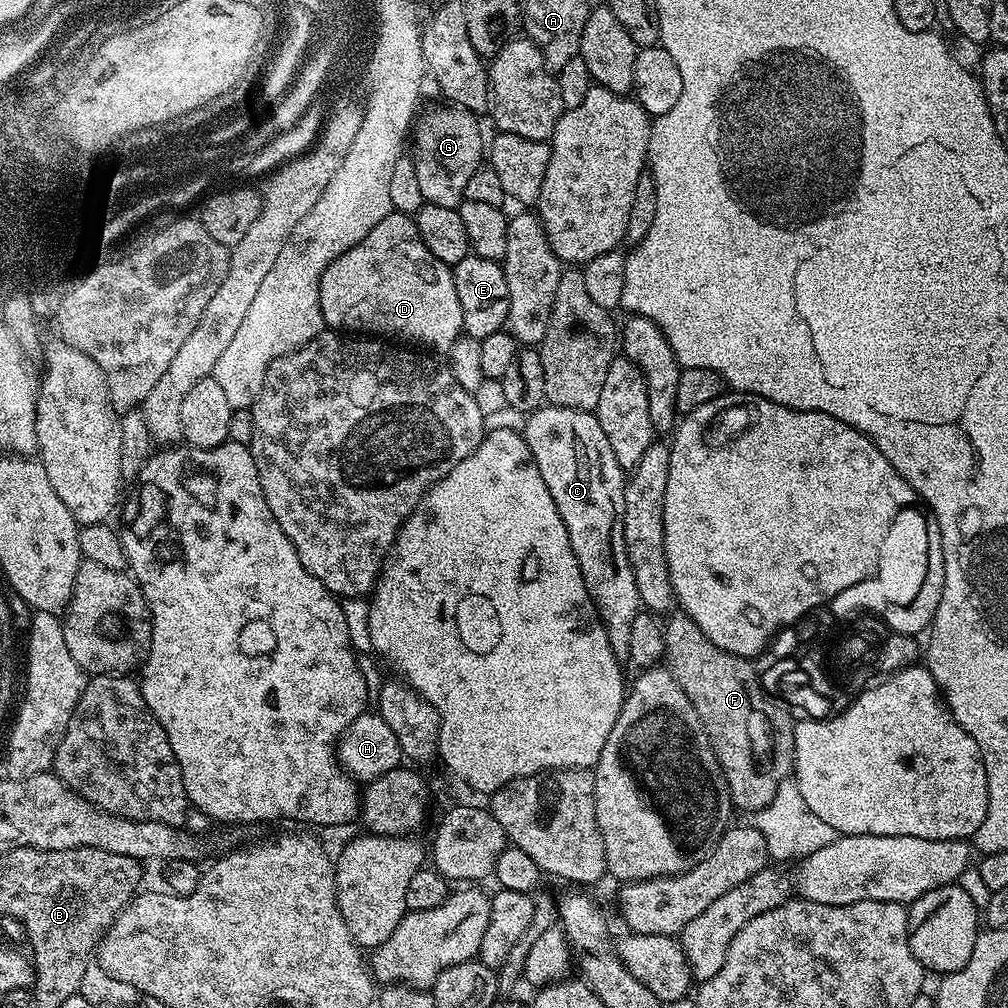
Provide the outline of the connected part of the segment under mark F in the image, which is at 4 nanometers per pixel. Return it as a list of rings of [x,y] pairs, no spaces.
[[[683,610],[673,611],[668,618],[662,624],[666,667],[678,686],[686,690],[686,698],[694,702],[698,718],[702,718],[702,726],[724,771],[733,805],[739,811],[741,808],[755,814],[770,803],[779,784],[793,775],[794,719],[783,703],[772,701],[773,697],[761,684],[758,668],[749,657],[735,656],[714,646],[702,634],[698,622]]]

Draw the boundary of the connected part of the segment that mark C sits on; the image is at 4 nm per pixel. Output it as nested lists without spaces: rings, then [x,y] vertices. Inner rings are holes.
[[[548,404],[537,408],[535,412],[527,413],[525,420],[528,421],[522,427],[524,441],[538,466],[542,482],[546,482],[550,490],[550,498],[554,498],[554,506],[558,506],[558,514],[566,526],[566,534],[570,534],[570,546],[574,550],[574,558],[578,558],[582,582],[586,582],[586,590],[596,613],[600,615],[606,638],[610,638],[610,646],[617,658],[627,657],[630,650],[631,622],[636,613],[641,611],[642,605],[624,541],[625,469],[620,467],[614,450],[610,450],[610,442],[606,434],[602,434],[602,426],[592,412]]]

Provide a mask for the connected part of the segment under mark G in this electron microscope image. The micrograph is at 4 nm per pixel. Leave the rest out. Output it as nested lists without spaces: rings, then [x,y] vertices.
[[[444,107],[448,108],[432,108],[425,116],[423,113],[419,117],[410,144],[410,159],[422,200],[434,206],[459,209],[465,200],[466,182],[470,182],[474,170],[478,170],[485,159],[486,136],[484,140],[480,124],[476,121],[479,119],[473,113],[465,108]]]

